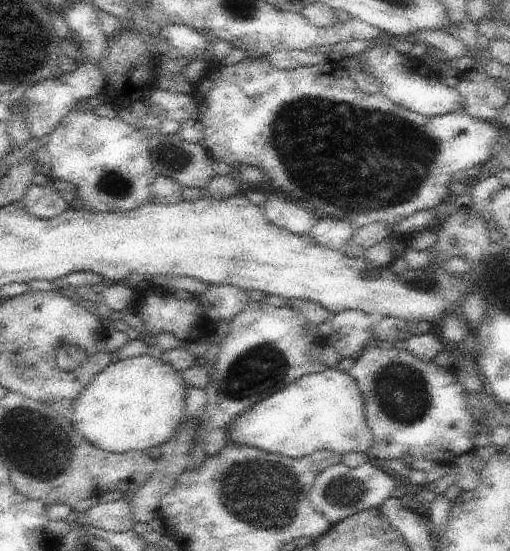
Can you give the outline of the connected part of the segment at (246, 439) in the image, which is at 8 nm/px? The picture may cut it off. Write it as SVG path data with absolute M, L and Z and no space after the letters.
M327 367L321 372L303 375L284 389L250 407L226 426L226 443L248 445L289 458L306 458L318 450L342 455L362 451L369 455L374 438L366 423L367 412L356 379L347 371Z

